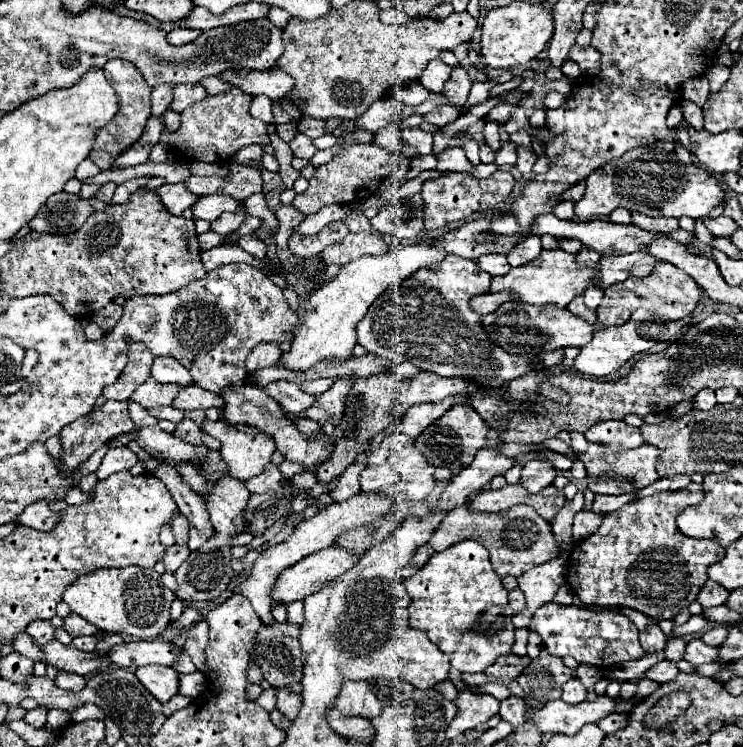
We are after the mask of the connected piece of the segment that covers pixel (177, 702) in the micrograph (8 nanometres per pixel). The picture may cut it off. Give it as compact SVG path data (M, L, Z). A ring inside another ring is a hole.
M174 694L168 702L164 702L164 714L166 714L166 716L172 716L174 712L182 710L184 706L188 706L190 702L192 702L192 698L188 698L188 696L184 696L184 694Z

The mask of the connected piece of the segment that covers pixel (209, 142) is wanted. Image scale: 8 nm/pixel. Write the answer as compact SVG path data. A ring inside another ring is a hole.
M236 88L218 96L208 96L204 102L196 102L180 114L182 122L176 132L164 128L160 144L168 146L170 150L182 152L190 160L204 162L228 162L240 148L248 144L268 144L270 140L266 134L266 124L262 120L252 118L250 102L252 96Z

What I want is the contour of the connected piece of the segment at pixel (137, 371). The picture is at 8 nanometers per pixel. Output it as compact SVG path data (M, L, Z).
M132 342L128 350L128 364L124 372L118 376L118 380L110 386L104 388L104 396L112 400L128 400L132 392L150 376L150 366L152 366L152 352L140 344Z

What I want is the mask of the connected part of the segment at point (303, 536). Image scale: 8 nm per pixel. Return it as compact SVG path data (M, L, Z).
M356 494L352 498L348 498L348 502L340 502L340 504L330 504L328 508L320 510L318 514L314 514L312 518L300 522L296 526L296 530L288 536L288 540L284 540L282 544L276 544L276 546L270 546L266 548L254 562L254 568L250 572L250 576L246 576L242 582L240 582L240 594L246 596L252 604L252 608L256 610L256 614L264 620L264 622L272 622L272 614L270 614L270 606L272 606L272 590L278 582L278 576L282 570L286 570L288 566L296 564L298 560L302 560L304 556L312 554L312 552L318 552L320 548L328 548L334 544L334 540L350 530L350 528L356 528L356 526L362 526L362 524L368 524L376 518L380 518L382 514L386 514L392 506L392 498L380 498L378 494Z

